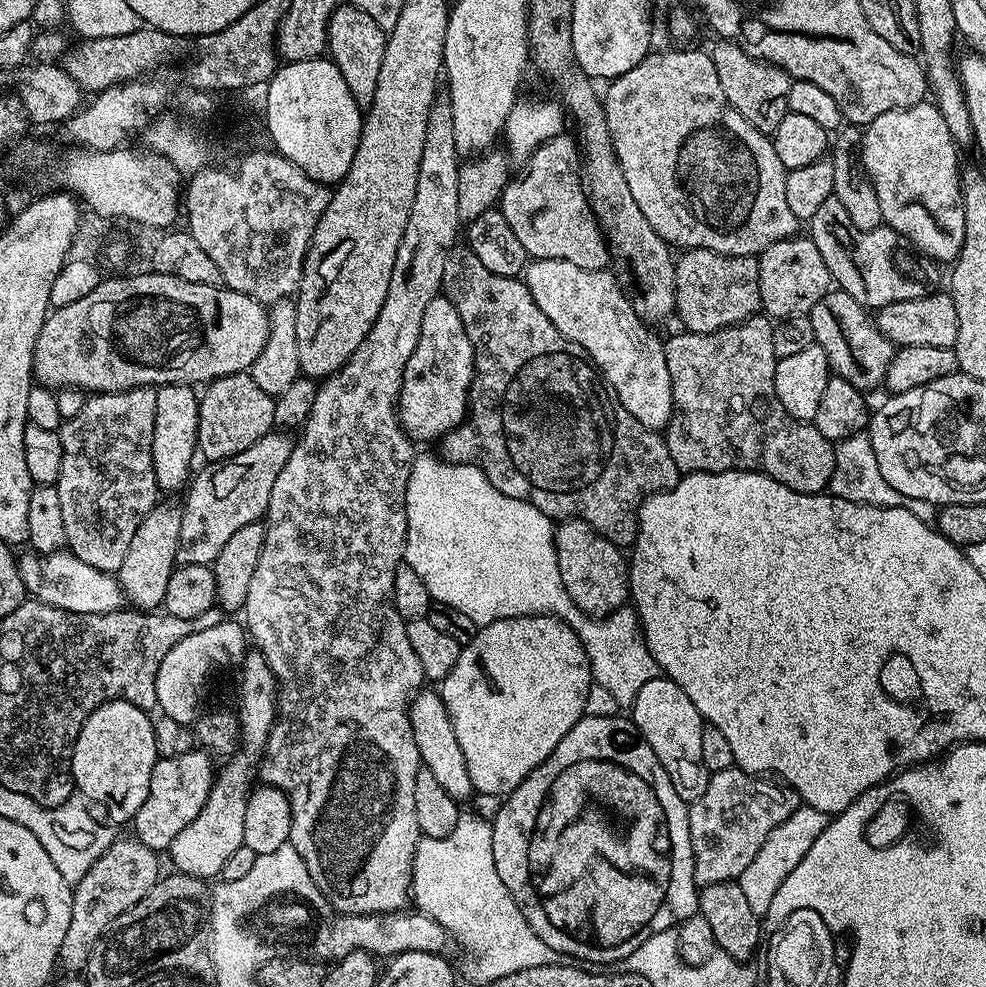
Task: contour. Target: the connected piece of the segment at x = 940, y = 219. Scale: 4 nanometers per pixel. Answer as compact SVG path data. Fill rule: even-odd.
M935 103L886 110L886 114L871 120L863 133L860 160L878 194L884 224L930 259L955 261L966 230L964 191L960 189L962 163L956 153L958 146Z

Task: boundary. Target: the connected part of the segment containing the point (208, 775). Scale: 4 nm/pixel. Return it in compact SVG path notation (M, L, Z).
M204 750L157 759L150 774L150 794L146 794L146 802L142 802L142 810L138 810L134 821L135 839L142 841L157 854L163 853L163 848L164 851L171 849L174 838L178 838L186 826L195 824L198 810L202 810L206 804L214 779L212 761L213 757Z

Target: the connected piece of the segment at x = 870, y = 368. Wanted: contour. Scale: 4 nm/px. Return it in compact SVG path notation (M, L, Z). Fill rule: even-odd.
M830 290L811 310L814 326L814 341L826 350L828 367L850 386L861 392L871 393L871 388L881 387L890 370L894 355L892 341L878 330L875 319L850 294L839 290Z

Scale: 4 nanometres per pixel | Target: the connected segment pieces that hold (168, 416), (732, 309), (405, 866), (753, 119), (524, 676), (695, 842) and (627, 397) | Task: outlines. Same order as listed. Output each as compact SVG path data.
M162 384L156 388L154 410L154 474L156 486L161 493L176 492L189 483L193 475L192 455L197 455L196 435L198 434L198 410L200 397L191 384Z
M689 248L675 257L676 311L689 332L717 332L741 324L761 311L758 259L723 256L705 248Z
M437 99L426 122L426 146L422 146L422 166L418 166L414 206L410 206L410 222L406 222L406 234L402 234L398 258L394 258L394 274L390 274L390 290L386 290L386 302L382 302L382 310L378 310L378 318L374 318L370 334L362 338L362 346L358 346L358 350L350 354L346 363L317 387L314 406L299 433L300 440L298 436L292 445L290 458L286 458L286 466L282 466L282 474L278 474L278 479L274 482L274 490L270 490L262 550L258 554L258 566L254 569L254 579L250 581L250 590L242 609L247 635L255 651L261 652L266 658L276 679L277 717L268 732L268 741L264 744L260 757L259 779L265 784L281 788L286 794L292 815L290 843L294 850L298 850L302 862L306 862L306 870L324 895L325 901L329 905L332 903L337 908L337 913L346 916L373 916L379 912L398 912L409 907L412 863L416 843L422 839L414 810L414 778L418 778L418 770L422 765L418 746L414 742L414 730L410 726L408 705L417 692L425 687L426 681L422 665L418 663L418 657L410 647L410 638L406 638L408 625L394 606L394 574L404 559L404 543L408 533L406 486L414 459L413 441L408 439L400 425L398 401L402 378L406 374L406 362L410 362L410 354L414 354L414 346L418 346L418 334L422 334L422 314L426 314L426 306L430 306L432 299L441 295L444 259L457 243L456 231L462 228L458 214L458 170L461 163L461 157L454 146L452 105L447 99Z
M717 39L715 43L716 45L710 48L710 55L714 62L714 71L718 74L718 82L726 94L730 106L734 106L738 110L738 114L742 114L742 118L746 118L746 122L750 122L750 126L754 126L760 132L775 133L778 122L782 122L782 118L789 112L788 95L793 82L792 77L783 72L776 64L768 64L765 60L756 60L750 54L746 54L746 50L742 50L732 40Z
M556 616L502 618L483 625L472 641L461 647L454 670L439 681L438 691L450 714L454 738L462 746L462 758L466 758L466 770L470 770L470 782L477 793L507 796L585 716L588 691L593 691L594 681L586 650L575 638L574 630Z
M735 766L726 770L718 770L709 775L708 785L702 798L688 804L690 842L694 850L694 878L697 885L703 886L727 880L739 881L746 866L754 862L754 854L762 850L762 842L766 842L766 834L770 834L774 826L781 824L792 813L794 804L793 801L788 801L789 793L779 783L771 784L768 780L771 779L743 772L741 768Z
M533 259L522 279L538 310L567 340L586 350L617 402L630 410L642 426L667 429L674 409L664 340L656 337L634 310L617 277L608 270L586 270L565 260Z

